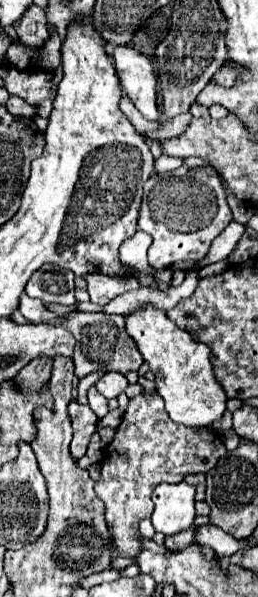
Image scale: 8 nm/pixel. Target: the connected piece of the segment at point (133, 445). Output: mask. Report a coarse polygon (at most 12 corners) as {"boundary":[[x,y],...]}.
{"boundary":[[159,393],[129,399],[101,461],[121,557],[139,555],[151,493],[227,453],[211,427],[175,425]]}

